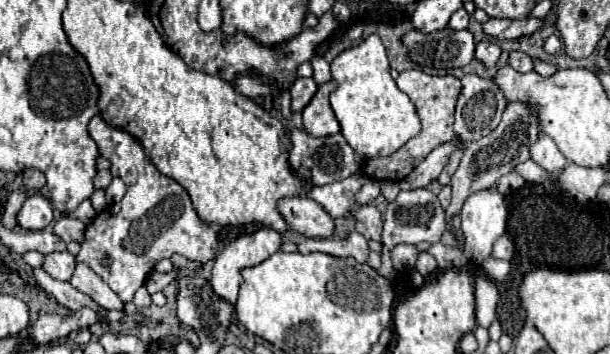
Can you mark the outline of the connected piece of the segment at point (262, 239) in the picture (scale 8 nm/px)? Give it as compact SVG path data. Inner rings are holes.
M262 227L262 229L254 231L252 235L242 235L242 237L238 237L236 241L232 241L232 243L216 257L216 261L214 261L212 279L210 279L212 291L214 291L220 299L224 299L224 301L228 301L230 305L234 305L236 299L238 299L238 289L240 289L240 285L242 285L242 275L240 275L240 271L242 271L244 267L254 267L254 265L266 261L270 255L274 255L274 253L280 249L280 243L282 243L282 235L280 235L278 231L274 231L274 229L268 229L268 227Z

